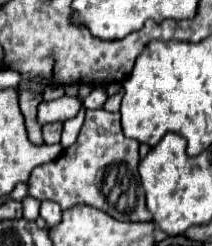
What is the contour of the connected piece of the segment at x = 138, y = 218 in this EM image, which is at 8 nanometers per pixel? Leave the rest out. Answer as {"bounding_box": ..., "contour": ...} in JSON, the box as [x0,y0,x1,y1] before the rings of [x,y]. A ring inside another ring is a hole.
{"bounding_box":[28,110,152,222],"contour":[[[86,110],[86,118],[78,140],[68,146],[56,160],[42,164],[32,170],[28,180],[28,196],[36,200],[54,200],[60,204],[62,210],[74,204],[88,204],[108,212],[110,216],[126,222],[150,222],[152,216],[144,202],[144,192],[138,176],[138,142],[126,138],[120,126],[118,112],[100,110]],[[114,164],[114,202],[102,192],[106,168]]]}

